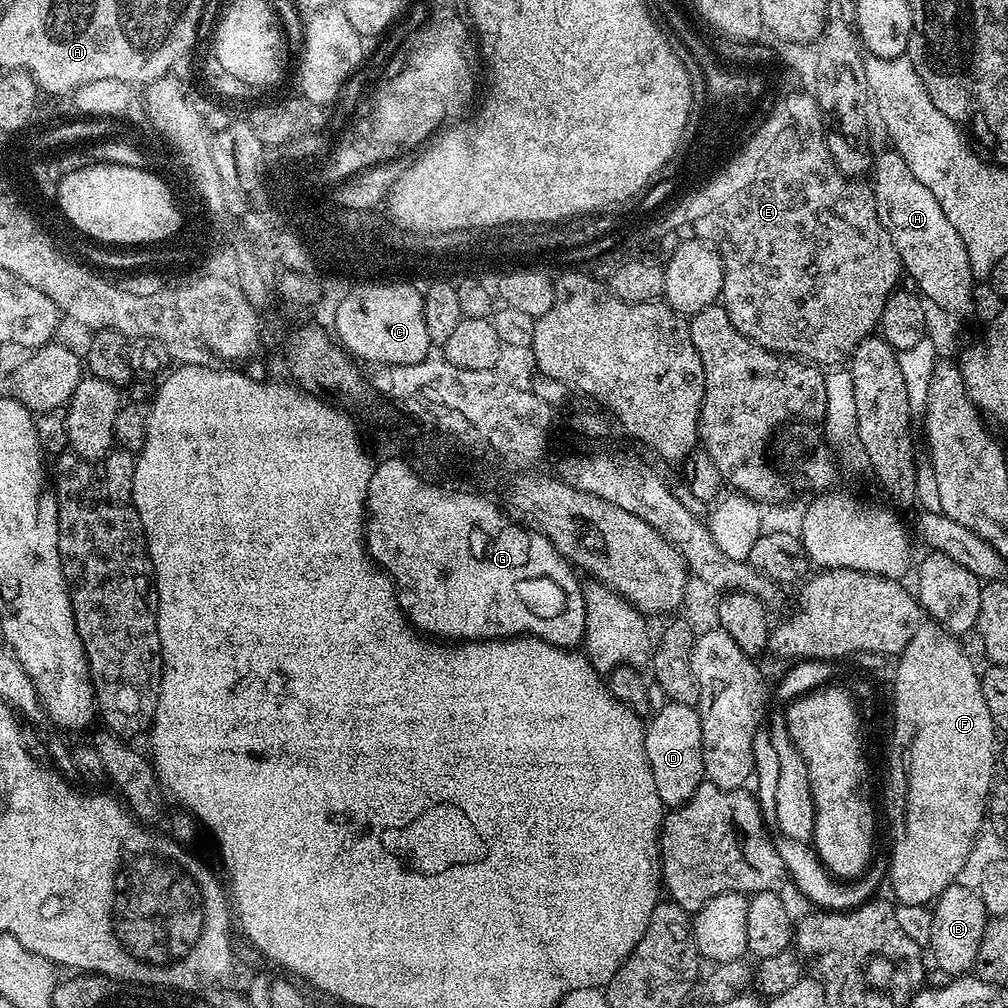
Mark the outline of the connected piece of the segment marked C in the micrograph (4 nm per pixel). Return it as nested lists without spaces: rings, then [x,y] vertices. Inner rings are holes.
[[[356,282],[347,289],[341,302],[335,305],[336,332],[334,336],[337,341],[353,357],[359,361],[369,360],[369,365],[397,364],[406,366],[414,362],[422,362],[429,359],[430,350],[434,345],[430,334],[426,334],[426,318],[422,318],[422,302],[424,297],[420,288],[413,288],[405,283],[399,282]]]

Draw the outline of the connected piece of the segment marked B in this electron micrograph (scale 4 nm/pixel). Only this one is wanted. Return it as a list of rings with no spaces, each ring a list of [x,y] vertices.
[[[963,882],[951,884],[935,900],[932,908],[932,929],[930,930],[931,963],[946,970],[953,978],[971,973],[976,966],[978,946],[982,946],[982,934],[990,917],[975,887],[967,888]]]

